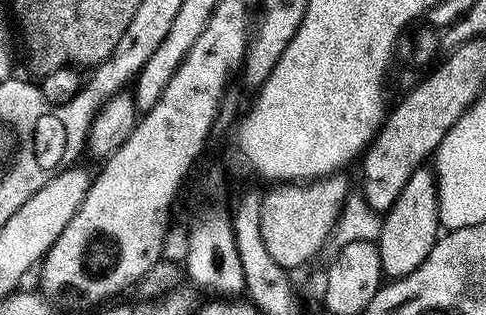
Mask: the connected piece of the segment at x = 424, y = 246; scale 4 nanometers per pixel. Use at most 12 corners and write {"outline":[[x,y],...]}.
{"outline":[[416,171],[383,216],[384,265],[420,265],[440,234],[435,172]]}

